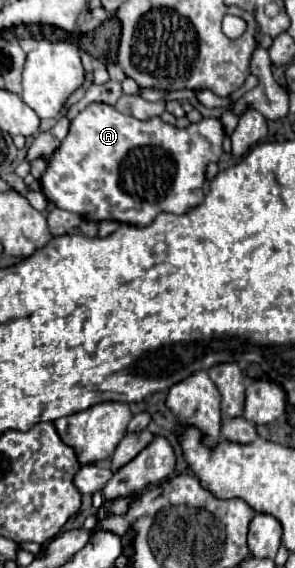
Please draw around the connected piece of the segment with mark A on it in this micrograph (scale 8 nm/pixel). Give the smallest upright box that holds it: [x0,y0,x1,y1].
[41,103,225,225]

